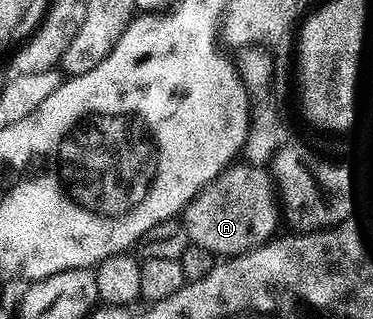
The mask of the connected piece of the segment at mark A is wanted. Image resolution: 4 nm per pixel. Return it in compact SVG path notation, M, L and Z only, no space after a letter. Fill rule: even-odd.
M242 163L243 165L232 164L218 174L214 180L203 186L185 205L180 214L179 221L185 231L188 242L192 245L203 247L214 257L237 256L240 253L250 252L258 245L270 240L275 229L276 208L271 208L273 193L271 190L270 178L262 172L263 169Z

